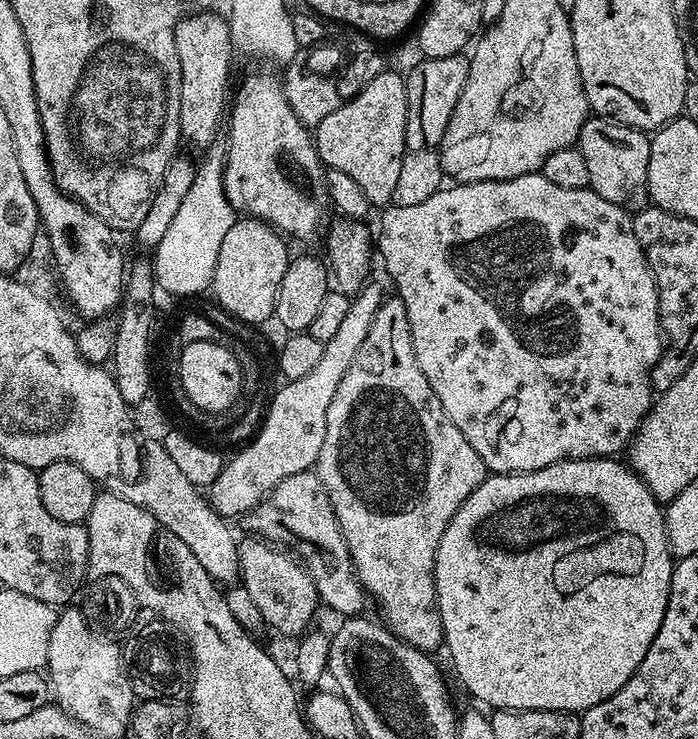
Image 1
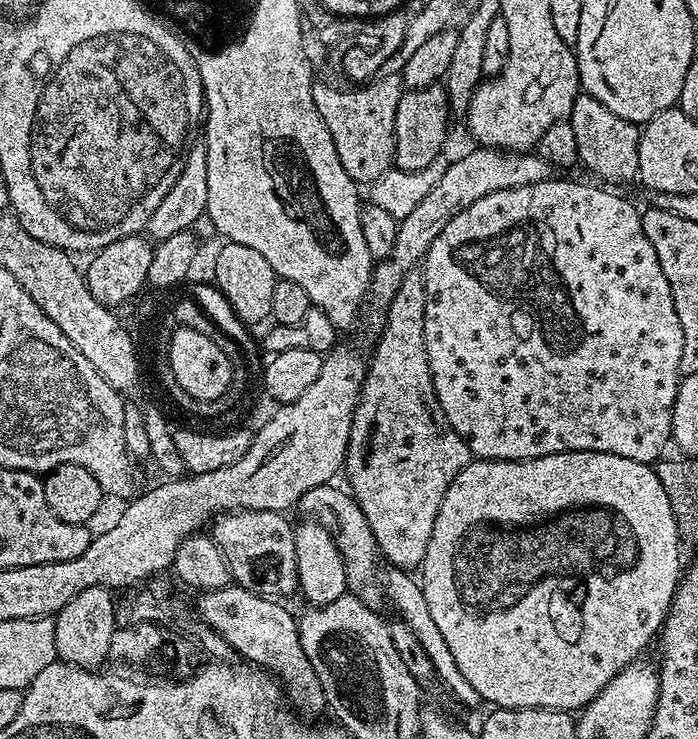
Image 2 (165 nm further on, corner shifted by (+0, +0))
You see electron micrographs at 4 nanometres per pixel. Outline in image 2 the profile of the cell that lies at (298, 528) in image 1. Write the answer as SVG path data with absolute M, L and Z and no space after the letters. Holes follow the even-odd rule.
M331 483L318 486L314 490L306 490L302 494L298 505L298 512L304 515L309 521L320 524L334 538L338 550L346 565L346 582L348 592L357 596L366 606L380 610L383 604L389 600L395 615L406 622L422 642L426 654L430 654L430 662L434 662L436 677L440 682L461 700L468 708L481 707L482 701L478 690L470 686L469 680L463 676L462 670L458 670L458 661L454 658L450 646L446 646L446 638L438 631L438 625L430 614L430 606L426 606L426 594L424 593L421 581L416 580L415 575L409 574L403 568L389 567L383 556L380 555L380 547L366 522L366 514L358 506L358 502L343 487L332 488Z

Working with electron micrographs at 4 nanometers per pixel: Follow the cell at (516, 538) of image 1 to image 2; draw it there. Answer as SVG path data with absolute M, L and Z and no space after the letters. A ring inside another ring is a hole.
M555 452L533 460L476 458L454 478L446 498L442 498L442 506L438 506L438 518L434 518L422 565L422 587L426 606L430 606L438 631L458 661L458 670L478 690L481 701L489 700L496 708L556 708L559 712L575 713L583 710L627 664L641 659L640 651L657 639L682 575L680 544L682 537L672 503L652 464L605 452Z

